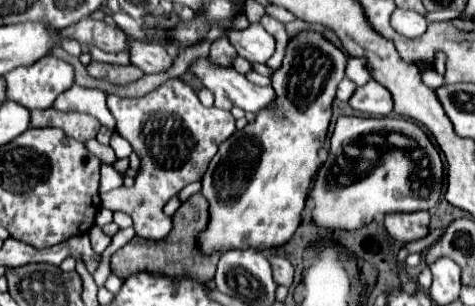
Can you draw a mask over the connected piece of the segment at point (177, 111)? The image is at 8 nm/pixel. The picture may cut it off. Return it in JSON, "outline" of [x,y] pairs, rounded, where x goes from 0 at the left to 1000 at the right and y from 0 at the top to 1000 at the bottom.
{"outline":[[[381,258],[347,265],[335,284],[335,317],[301,317],[288,337],[225,343],[246,395],[242,428],[263,448],[297,513],[297,552],[276,618],[259,611],[213,637],[213,670],[234,690],[272,696],[293,775],[326,788],[343,781],[364,742],[364,716],[343,696],[347,663],[389,605],[427,585],[461,474],[495,435],[495,389],[482,363],[427,350],[415,304]]]}

